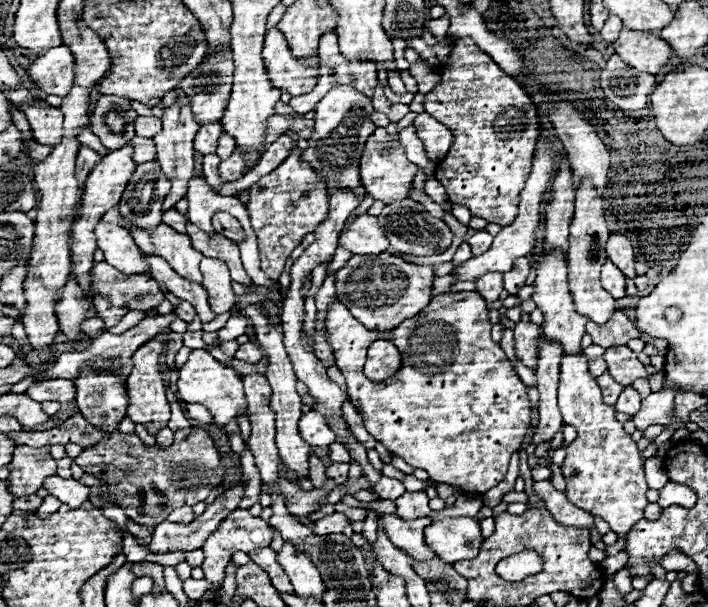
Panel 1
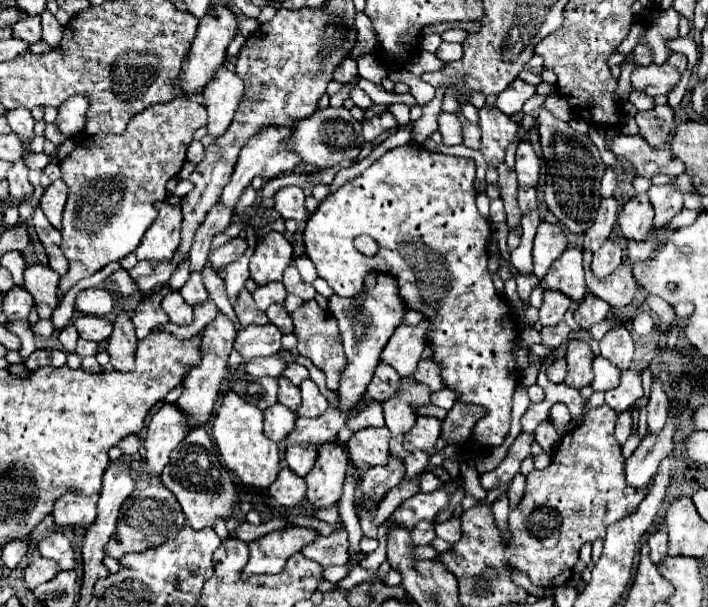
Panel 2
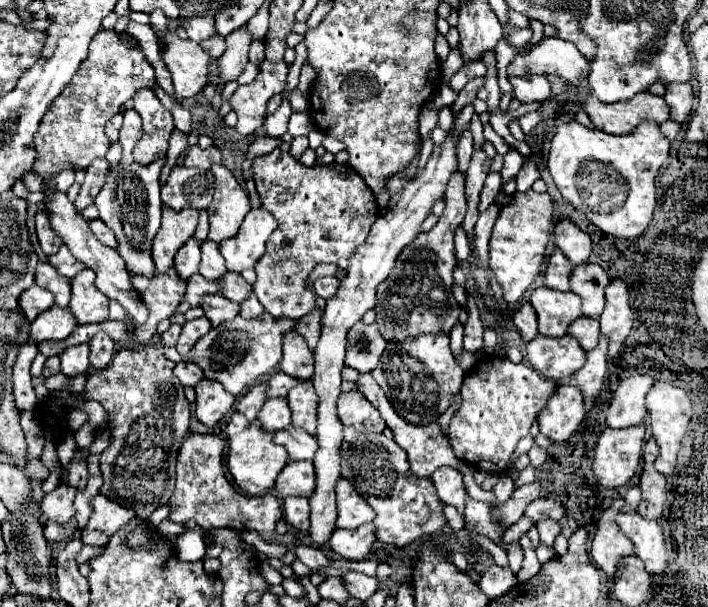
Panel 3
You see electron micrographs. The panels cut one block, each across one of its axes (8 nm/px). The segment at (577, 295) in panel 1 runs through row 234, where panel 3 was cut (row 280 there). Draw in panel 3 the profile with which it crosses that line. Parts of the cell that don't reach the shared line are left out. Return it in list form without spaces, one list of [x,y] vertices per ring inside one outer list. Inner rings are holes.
[[[578,264],[570,274],[570,290],[582,298],[582,312],[600,318],[604,310],[604,288],[610,282],[606,270],[598,264]]]

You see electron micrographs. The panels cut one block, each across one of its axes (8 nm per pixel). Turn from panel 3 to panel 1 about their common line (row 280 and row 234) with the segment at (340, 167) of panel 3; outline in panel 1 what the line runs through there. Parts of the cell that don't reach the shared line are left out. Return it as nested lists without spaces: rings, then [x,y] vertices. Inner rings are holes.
[[[294,146],[290,156],[274,172],[262,176],[250,188],[250,202],[246,208],[258,238],[262,270],[268,278],[278,280],[292,250],[302,242],[306,234],[314,232],[316,226],[324,222],[328,212],[326,184],[318,180],[316,172],[306,162],[300,162],[300,148]]]

